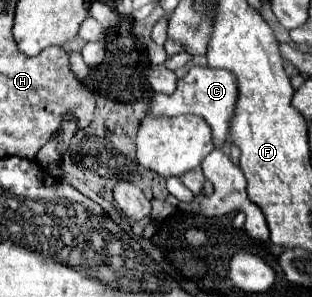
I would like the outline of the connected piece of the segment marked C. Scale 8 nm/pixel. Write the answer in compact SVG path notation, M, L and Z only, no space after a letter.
M191 67L183 79L179 79L177 91L173 95L157 93L151 101L149 113L153 115L185 115L193 113L203 117L213 129L215 147L223 147L229 135L229 117L233 117L233 109L237 105L237 79L227 69L211 69L211 67Z

